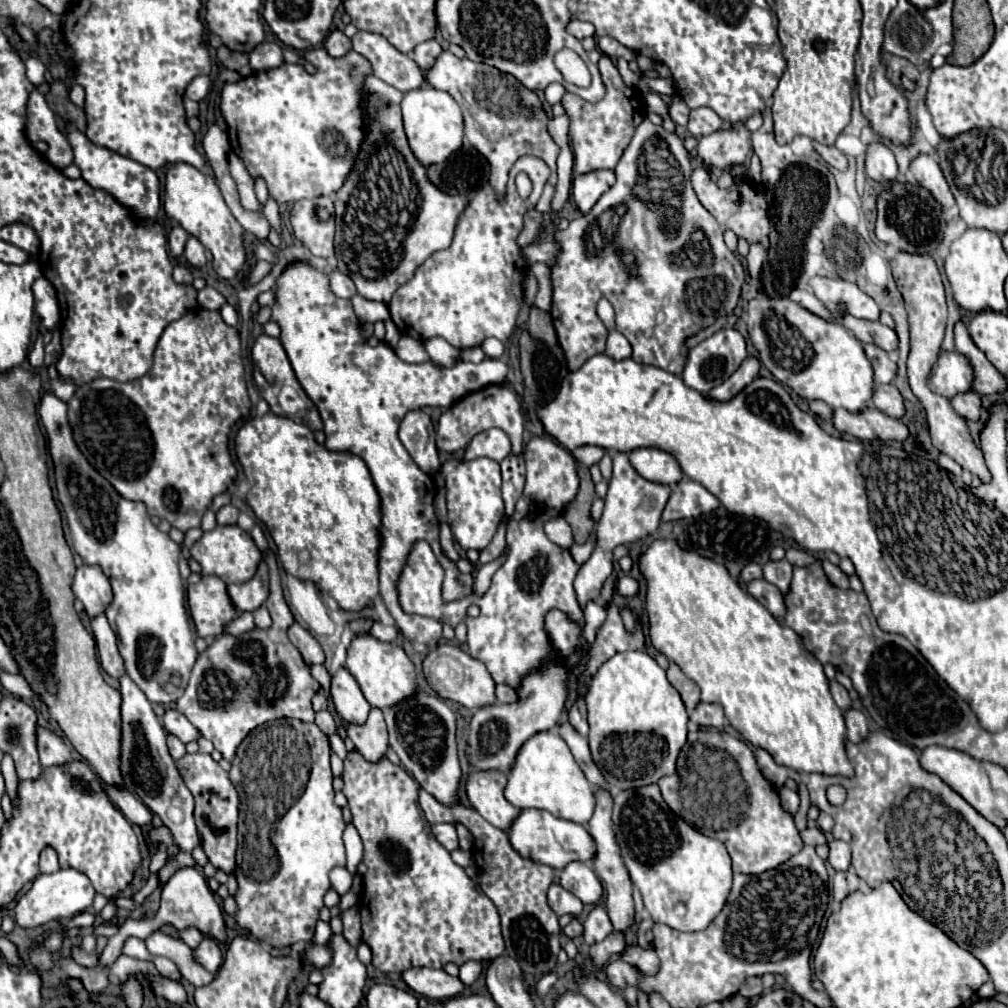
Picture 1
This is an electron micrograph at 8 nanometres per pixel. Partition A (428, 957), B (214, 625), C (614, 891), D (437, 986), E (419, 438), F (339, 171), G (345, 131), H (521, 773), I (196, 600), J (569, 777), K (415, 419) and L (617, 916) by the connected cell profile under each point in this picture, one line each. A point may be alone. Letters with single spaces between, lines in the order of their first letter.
A
B I
C L
D
E K
F G
H J

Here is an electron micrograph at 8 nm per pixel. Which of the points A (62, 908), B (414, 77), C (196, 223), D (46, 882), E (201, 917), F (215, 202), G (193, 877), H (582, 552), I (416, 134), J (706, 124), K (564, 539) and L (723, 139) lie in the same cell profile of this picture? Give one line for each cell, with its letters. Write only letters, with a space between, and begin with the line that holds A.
A D
B
C F
E G
H
I
J
K
L

